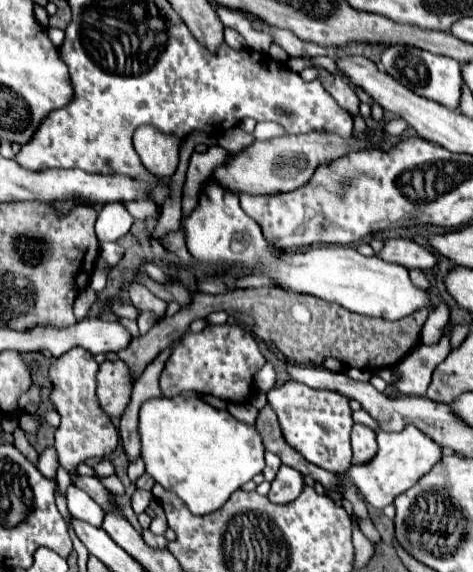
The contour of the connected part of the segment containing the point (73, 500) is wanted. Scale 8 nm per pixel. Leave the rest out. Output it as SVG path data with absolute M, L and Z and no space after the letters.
M70 485L66 489L66 499L68 499L68 511L72 513L72 517L76 517L80 521L88 521L94 527L102 525L104 511L100 509L98 503L92 501L92 497L88 497L88 493Z

